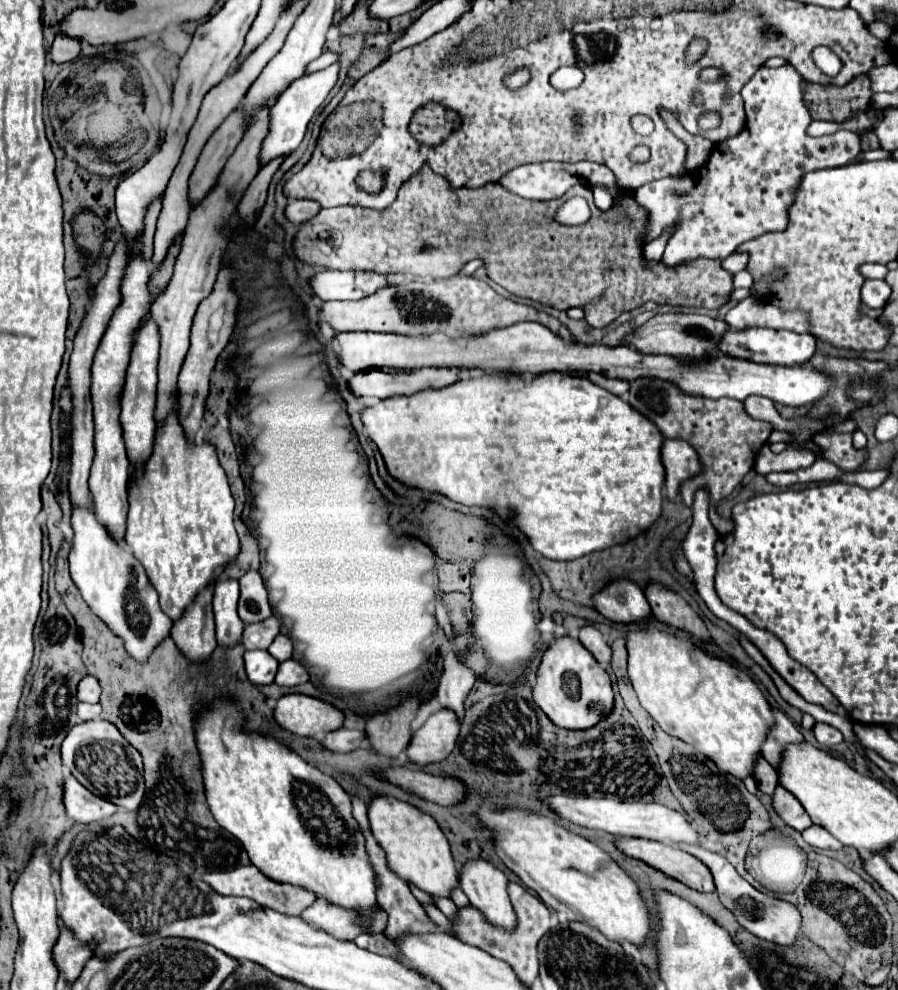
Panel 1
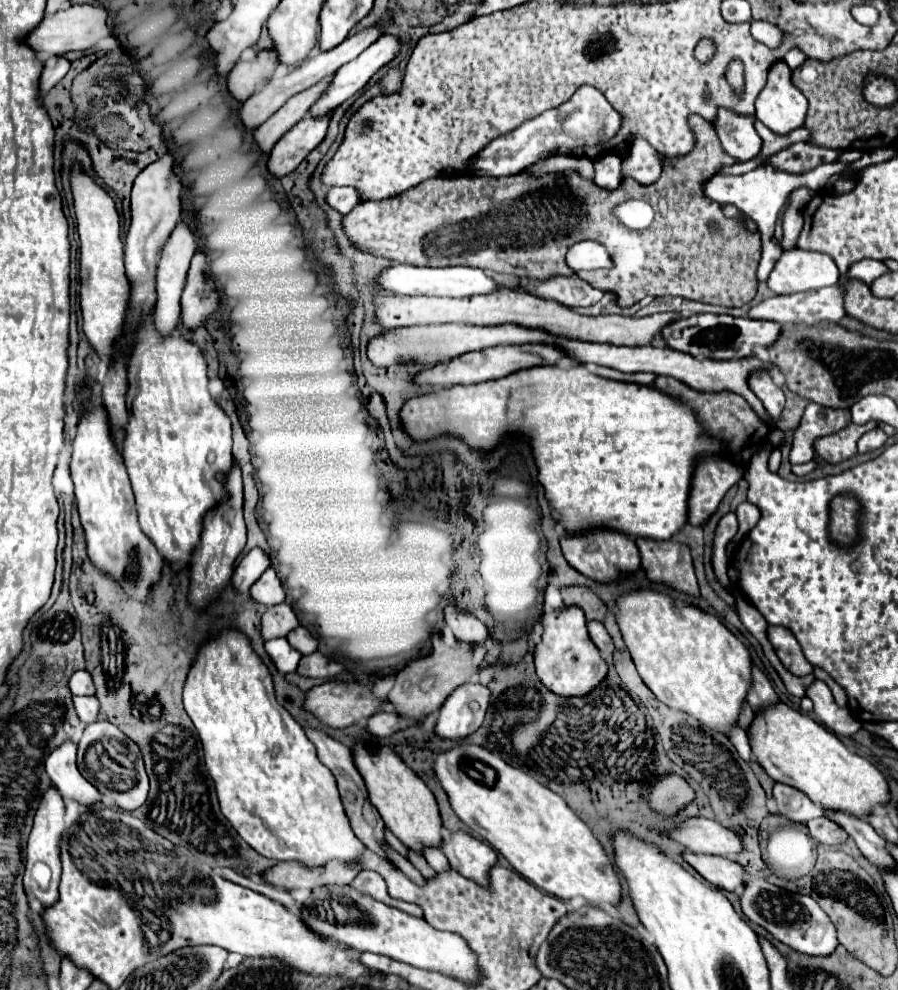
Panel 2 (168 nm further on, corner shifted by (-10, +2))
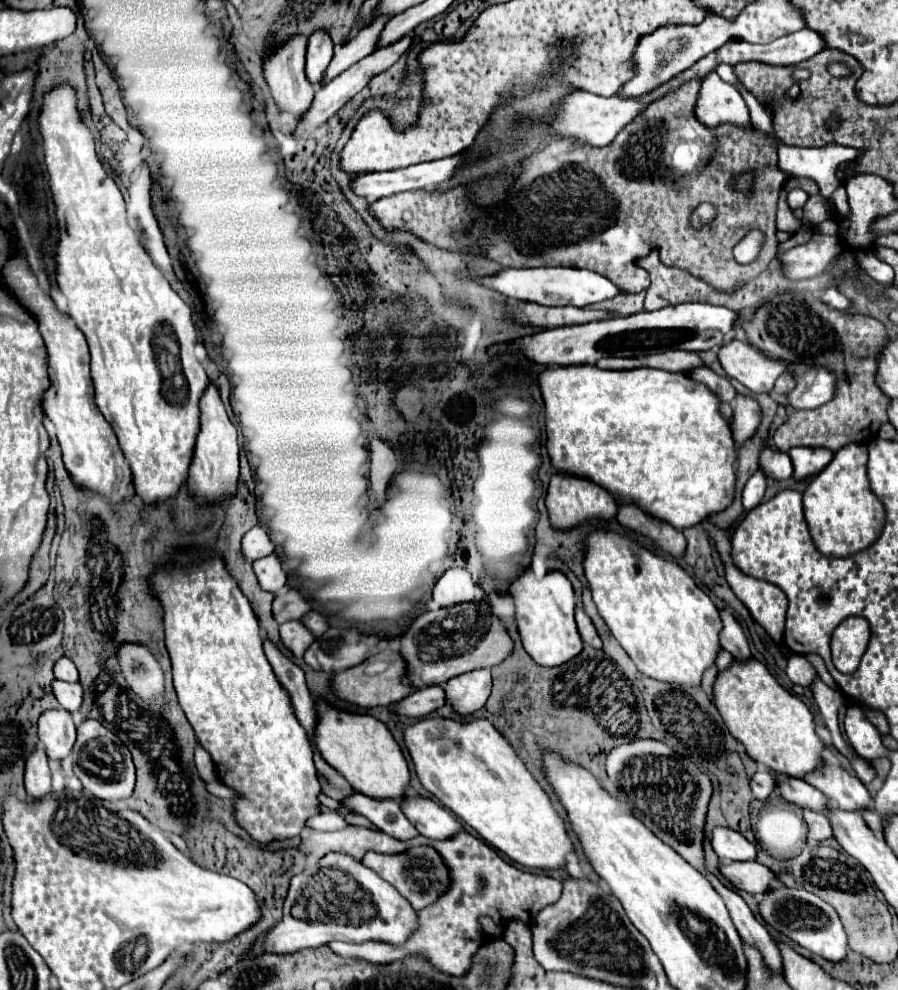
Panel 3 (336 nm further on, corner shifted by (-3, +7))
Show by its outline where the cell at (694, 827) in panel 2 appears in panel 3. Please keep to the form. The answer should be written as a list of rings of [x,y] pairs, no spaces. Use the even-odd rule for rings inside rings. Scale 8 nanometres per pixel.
[[[730,827],[712,829],[712,849],[720,861],[752,861],[756,847]]]

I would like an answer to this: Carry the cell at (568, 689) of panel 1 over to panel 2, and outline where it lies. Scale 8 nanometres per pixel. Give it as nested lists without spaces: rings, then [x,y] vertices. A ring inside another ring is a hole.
[[[565,606],[555,612],[541,612],[539,622],[543,626],[543,636],[533,650],[533,658],[541,682],[551,692],[565,696],[585,694],[595,688],[607,674],[607,664],[587,634],[583,610],[579,606]]]

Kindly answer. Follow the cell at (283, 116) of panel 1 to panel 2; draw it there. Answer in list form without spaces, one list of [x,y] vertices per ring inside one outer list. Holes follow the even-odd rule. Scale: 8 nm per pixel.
[[[393,34],[381,36],[375,44],[371,44],[367,50],[363,50],[355,60],[343,64],[337,74],[335,82],[331,82],[331,90],[327,90],[327,98],[321,98],[313,108],[311,114],[319,114],[319,110],[329,110],[351,98],[355,92],[359,92],[367,82],[389,64],[397,54],[401,52],[401,40]]]

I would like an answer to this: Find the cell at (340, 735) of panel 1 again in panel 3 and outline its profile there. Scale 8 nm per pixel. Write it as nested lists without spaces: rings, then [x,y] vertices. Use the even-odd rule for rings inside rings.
[[[424,687],[424,689],[418,689],[418,691],[410,693],[402,701],[398,701],[394,705],[394,713],[404,715],[404,717],[420,719],[420,717],[430,715],[432,711],[436,711],[442,705],[444,705],[442,687]]]

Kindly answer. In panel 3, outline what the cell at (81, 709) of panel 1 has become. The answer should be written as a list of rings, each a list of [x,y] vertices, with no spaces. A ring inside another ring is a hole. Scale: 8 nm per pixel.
[[[54,681],[52,683],[54,695],[58,699],[58,703],[62,705],[62,709],[66,709],[68,713],[76,713],[82,707],[82,687],[78,683],[66,683],[66,681]]]

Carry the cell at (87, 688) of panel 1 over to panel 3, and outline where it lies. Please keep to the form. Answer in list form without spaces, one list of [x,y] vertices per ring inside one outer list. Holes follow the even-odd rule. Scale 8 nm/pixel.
[[[62,657],[56,661],[54,675],[56,675],[56,679],[62,679],[62,681],[78,681],[78,669],[76,669],[76,665],[72,665],[72,661],[68,657]]]

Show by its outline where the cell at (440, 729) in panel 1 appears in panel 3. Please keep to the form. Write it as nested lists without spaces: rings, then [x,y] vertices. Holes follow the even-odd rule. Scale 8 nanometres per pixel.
[[[476,669],[472,673],[452,677],[444,685],[444,693],[448,697],[446,703],[454,709],[456,715],[468,717],[486,705],[490,687],[492,679],[488,669]]]

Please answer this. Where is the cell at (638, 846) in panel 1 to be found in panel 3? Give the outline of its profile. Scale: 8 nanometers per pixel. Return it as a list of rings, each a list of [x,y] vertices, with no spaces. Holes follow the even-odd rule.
[[[720,861],[718,871],[736,889],[742,889],[748,893],[764,893],[774,881],[772,871],[756,861],[748,861],[748,863],[746,861]]]

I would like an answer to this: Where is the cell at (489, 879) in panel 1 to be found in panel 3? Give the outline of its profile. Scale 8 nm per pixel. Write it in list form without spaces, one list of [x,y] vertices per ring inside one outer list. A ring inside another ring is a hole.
[[[410,795],[400,805],[408,821],[420,831],[420,835],[436,841],[446,841],[456,837],[456,833],[462,833],[462,823],[444,807],[436,805],[434,801],[426,797]]]

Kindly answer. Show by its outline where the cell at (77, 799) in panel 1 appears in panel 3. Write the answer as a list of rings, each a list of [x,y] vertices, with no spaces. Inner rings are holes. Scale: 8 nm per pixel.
[[[66,711],[42,713],[38,721],[38,739],[50,761],[62,761],[70,755],[76,739],[76,729]]]

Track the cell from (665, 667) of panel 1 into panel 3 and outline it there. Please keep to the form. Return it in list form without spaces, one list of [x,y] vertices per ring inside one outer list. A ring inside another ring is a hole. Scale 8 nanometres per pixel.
[[[600,531],[592,533],[588,539],[584,573],[588,577],[592,599],[602,619],[642,675],[670,685],[700,687],[704,671],[716,665],[718,653],[722,649],[722,619],[710,597],[694,583],[694,579],[682,567],[662,557],[656,557],[654,553],[620,535]]]

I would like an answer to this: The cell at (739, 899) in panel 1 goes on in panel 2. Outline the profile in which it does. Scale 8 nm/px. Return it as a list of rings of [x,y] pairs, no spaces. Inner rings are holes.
[[[749,878],[745,892],[741,894],[741,908],[751,922],[763,926],[779,942],[787,944],[797,952],[803,952],[809,956],[831,956],[839,946],[837,926],[831,922],[831,918],[821,910],[821,906],[811,896],[793,894],[765,880]]]

